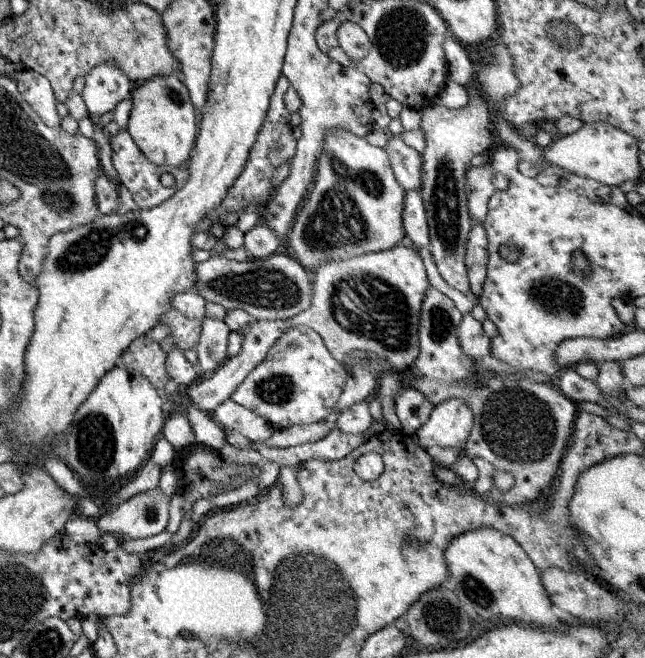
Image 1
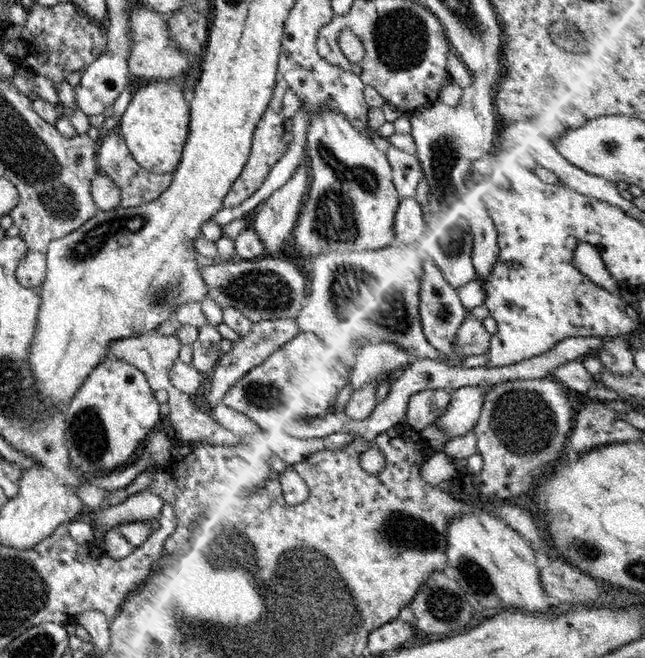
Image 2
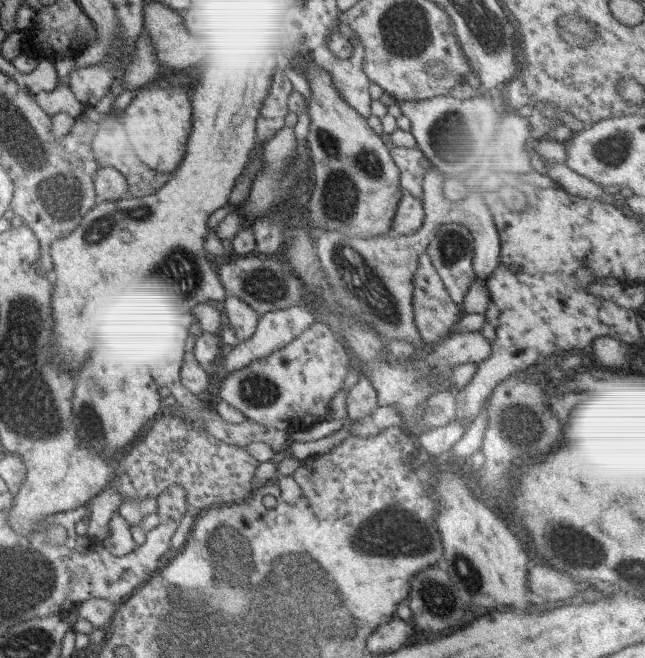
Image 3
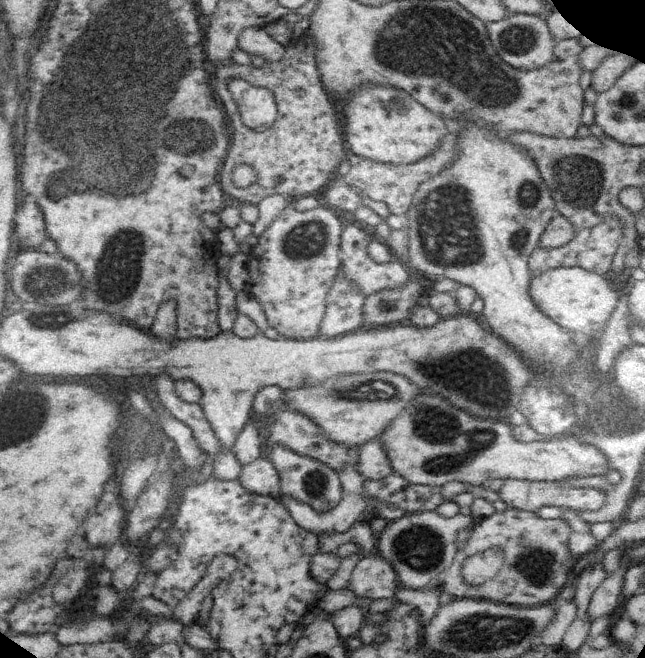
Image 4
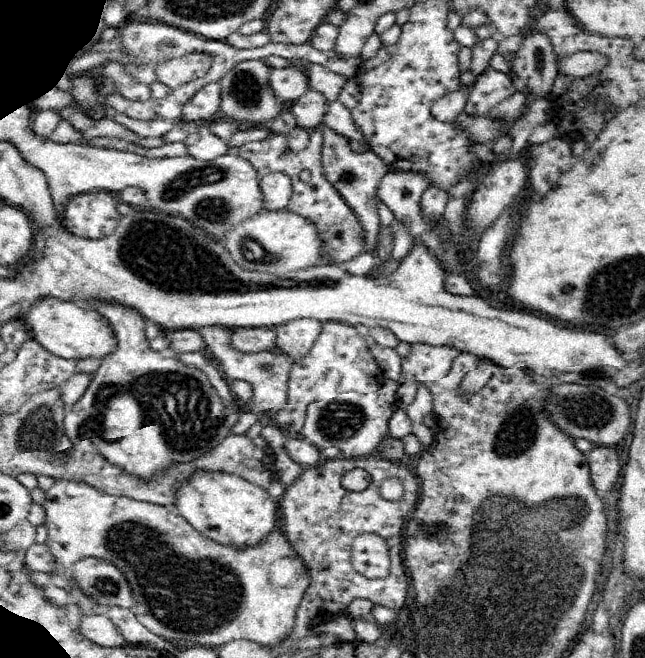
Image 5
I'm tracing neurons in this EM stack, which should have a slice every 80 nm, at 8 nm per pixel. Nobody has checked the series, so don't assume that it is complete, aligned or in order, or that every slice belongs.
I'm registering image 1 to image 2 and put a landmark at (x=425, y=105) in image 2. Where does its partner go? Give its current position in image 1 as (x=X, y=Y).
(x=428, y=101)

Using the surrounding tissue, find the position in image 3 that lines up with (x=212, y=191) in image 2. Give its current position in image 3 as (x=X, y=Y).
(x=215, y=187)

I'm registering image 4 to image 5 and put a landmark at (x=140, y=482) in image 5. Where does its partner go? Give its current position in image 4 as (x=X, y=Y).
(x=492, y=151)

